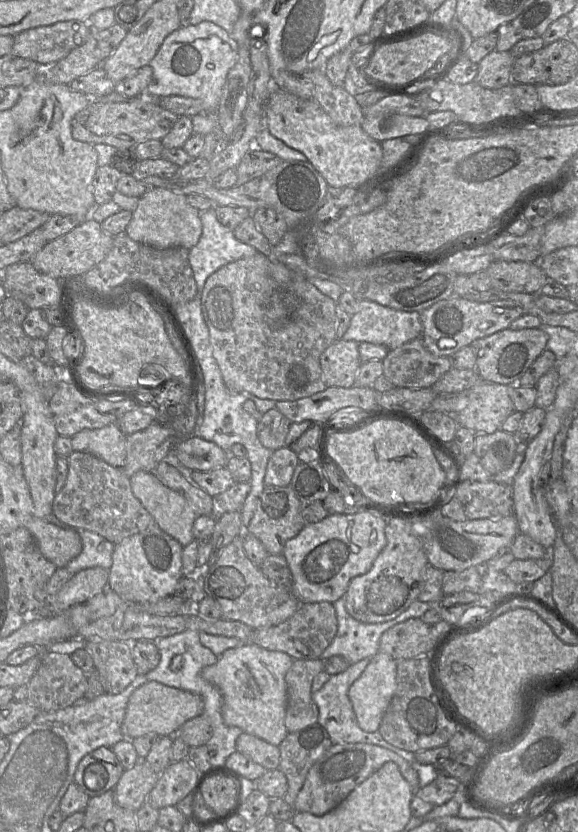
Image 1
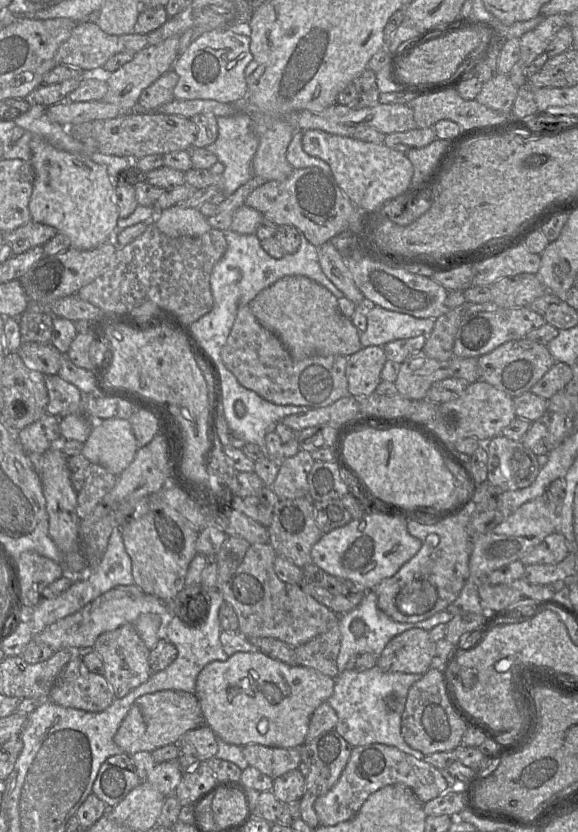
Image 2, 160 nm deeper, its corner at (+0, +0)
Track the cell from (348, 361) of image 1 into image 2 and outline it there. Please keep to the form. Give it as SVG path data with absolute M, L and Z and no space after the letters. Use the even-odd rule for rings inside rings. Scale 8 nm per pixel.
M362 347L358 352L346 357L345 373L349 394L363 398L375 392L382 381L380 374L387 361L383 347Z

